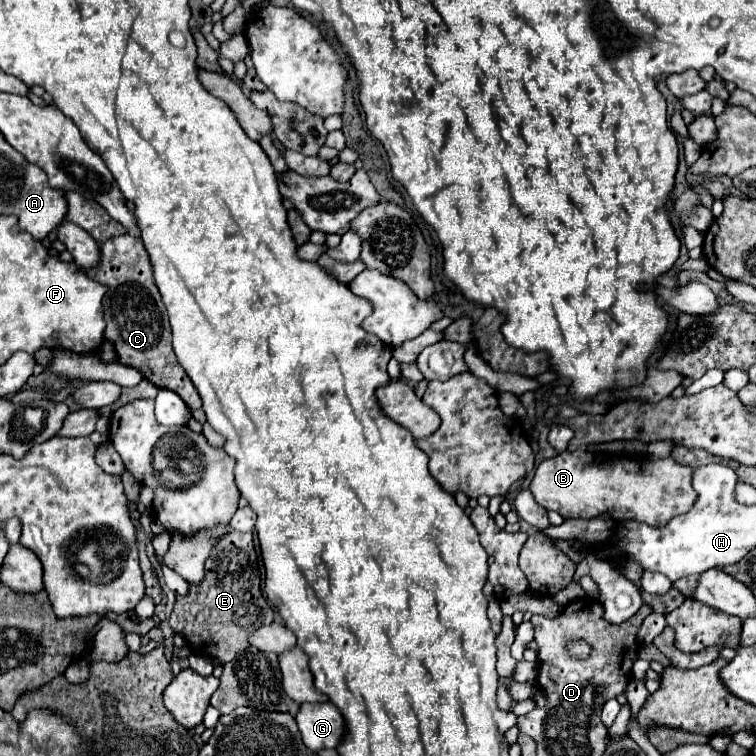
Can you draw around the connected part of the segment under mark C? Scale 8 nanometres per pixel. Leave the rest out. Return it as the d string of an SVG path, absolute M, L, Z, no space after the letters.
M120 235L108 239L106 243L102 243L100 267L88 269L88 275L108 285L108 293L104 295L104 309L106 309L104 337L116 347L118 361L122 365L130 365L138 369L144 375L144 379L152 381L156 387L176 391L192 411L198 409L200 395L174 355L172 331L170 331L166 307L154 283L152 267L146 249L142 247L142 239L132 235Z

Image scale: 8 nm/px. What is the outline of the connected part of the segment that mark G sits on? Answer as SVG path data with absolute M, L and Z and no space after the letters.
M302 703L296 715L302 741L310 751L336 749L344 735L346 723L334 703Z

